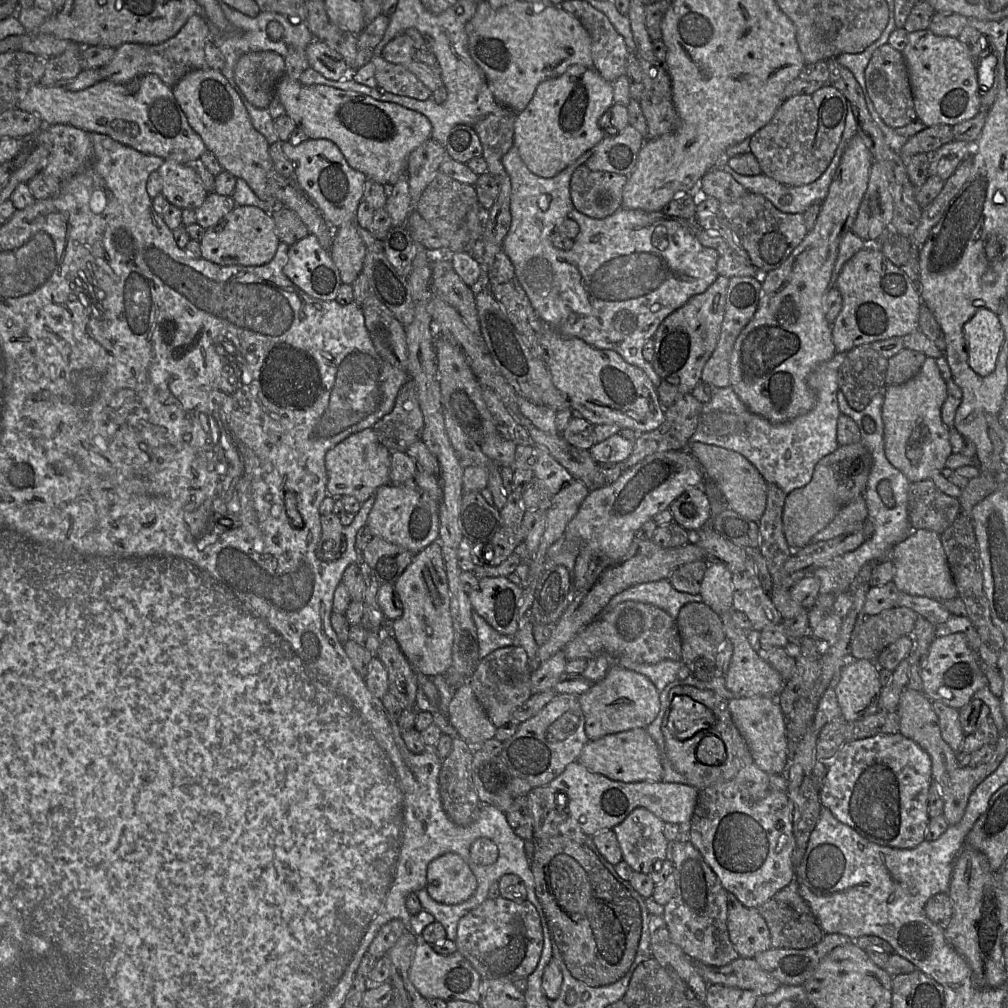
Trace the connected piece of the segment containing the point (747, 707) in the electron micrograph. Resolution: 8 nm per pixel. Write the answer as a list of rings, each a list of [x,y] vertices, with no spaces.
[[[745,697],[728,702],[732,720],[743,736],[756,765],[767,774],[786,775],[789,765],[786,717],[775,698]]]

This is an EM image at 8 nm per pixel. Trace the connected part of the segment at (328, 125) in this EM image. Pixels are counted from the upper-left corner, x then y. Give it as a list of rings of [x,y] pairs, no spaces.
[[[285,74],[276,84],[274,99],[281,103],[285,114],[297,127],[308,135],[309,139],[327,139],[335,143],[347,163],[362,172],[367,179],[374,180],[387,188],[394,185],[407,173],[407,159],[410,153],[432,136],[429,120],[421,113],[396,103],[376,100],[368,95],[345,91],[321,84],[303,85]]]

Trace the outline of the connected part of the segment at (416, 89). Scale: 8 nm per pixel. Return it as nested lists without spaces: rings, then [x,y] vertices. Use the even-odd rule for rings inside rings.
[[[374,55],[371,62],[375,68],[374,76],[377,88],[379,88],[381,91],[407,96],[417,100],[427,100],[431,98],[431,91],[403,65],[386,61],[381,55]]]

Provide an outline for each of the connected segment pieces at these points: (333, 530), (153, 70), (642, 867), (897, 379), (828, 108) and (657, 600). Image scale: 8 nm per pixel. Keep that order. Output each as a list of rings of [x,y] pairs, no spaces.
[[[331,512],[321,515],[321,537],[317,544],[317,556],[327,562],[337,561],[346,549],[344,526],[339,515]]]
[[[195,14],[174,37],[161,44],[127,43],[116,48],[112,60],[101,68],[102,80],[115,84],[127,84],[140,76],[155,74],[163,83],[172,88],[187,74],[196,70],[209,69],[204,50],[209,39],[211,39],[210,25],[202,14]]]
[[[638,807],[612,829],[620,844],[623,859],[633,871],[650,874],[657,865],[669,858],[670,842],[664,835],[664,824],[649,810]]]
[[[902,349],[888,359],[886,385],[903,384],[912,379],[921,369],[927,356],[912,349]]]
[[[830,82],[812,94],[786,99],[772,120],[750,138],[751,152],[759,161],[762,173],[790,186],[818,179],[831,163],[841,141],[849,104]]]
[[[661,579],[635,584],[612,597],[598,617],[626,601],[651,604],[668,612],[675,620],[680,609],[690,602],[702,602],[700,594],[678,591],[669,580]]]

